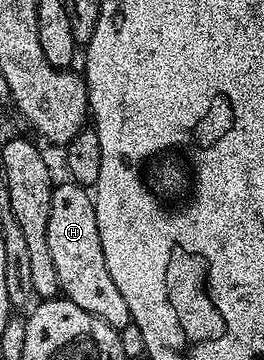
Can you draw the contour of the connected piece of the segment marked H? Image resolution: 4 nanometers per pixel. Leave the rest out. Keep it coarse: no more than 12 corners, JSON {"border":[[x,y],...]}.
{"border":[[55,184],[48,251],[61,296],[119,330],[89,188]]}

